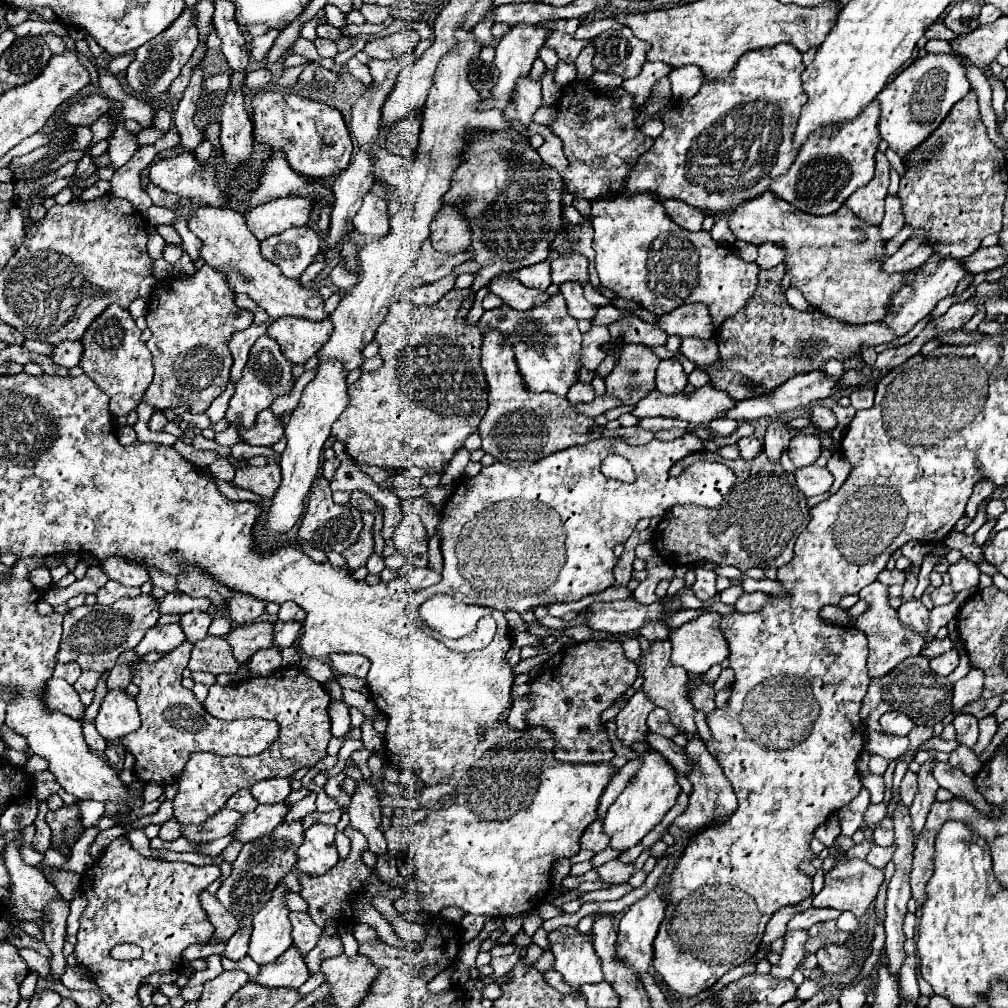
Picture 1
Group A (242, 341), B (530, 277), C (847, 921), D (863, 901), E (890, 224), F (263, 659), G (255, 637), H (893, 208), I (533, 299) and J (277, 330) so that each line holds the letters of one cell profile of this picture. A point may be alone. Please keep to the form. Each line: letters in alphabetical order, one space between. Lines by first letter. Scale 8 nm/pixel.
A
B
C
D
E H
F
G
I
J

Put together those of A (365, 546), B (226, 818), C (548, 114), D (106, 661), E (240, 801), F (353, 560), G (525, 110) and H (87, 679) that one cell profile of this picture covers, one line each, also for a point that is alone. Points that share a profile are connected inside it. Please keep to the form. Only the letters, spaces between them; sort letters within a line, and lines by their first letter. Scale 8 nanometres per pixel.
A F
B
C
D
E
G
H

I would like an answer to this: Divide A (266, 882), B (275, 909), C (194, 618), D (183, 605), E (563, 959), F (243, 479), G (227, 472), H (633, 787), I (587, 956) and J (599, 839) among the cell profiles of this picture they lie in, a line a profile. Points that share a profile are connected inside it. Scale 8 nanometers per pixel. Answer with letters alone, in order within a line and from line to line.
A
B
C
D
E I
F
G
H
J

